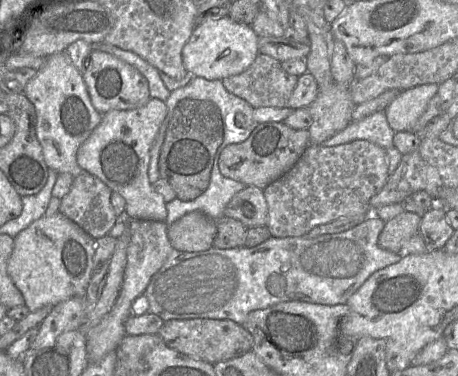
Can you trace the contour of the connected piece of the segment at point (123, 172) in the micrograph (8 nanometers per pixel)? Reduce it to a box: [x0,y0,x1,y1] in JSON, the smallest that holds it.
[77,97,166,220]

